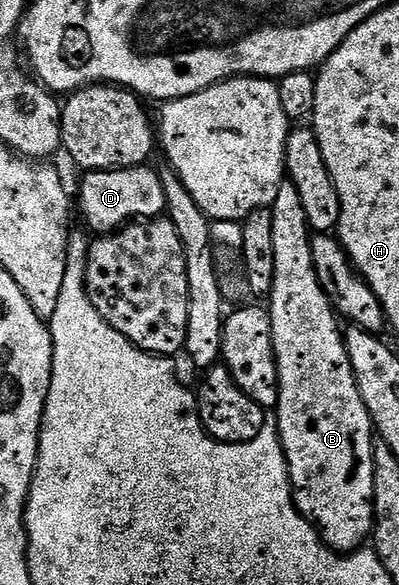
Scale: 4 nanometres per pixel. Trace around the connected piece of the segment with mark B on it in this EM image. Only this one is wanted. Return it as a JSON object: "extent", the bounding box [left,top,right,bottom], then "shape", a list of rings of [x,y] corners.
{"extent":[266,181,374,553],"shape":[[[291,181],[280,184],[278,197],[274,197],[270,208],[274,217],[274,277],[272,278],[272,291],[266,300],[266,310],[270,317],[272,326],[272,340],[274,341],[274,357],[276,358],[276,368],[278,369],[278,401],[274,408],[274,418],[276,430],[280,433],[280,444],[284,450],[284,456],[288,462],[288,476],[292,482],[292,500],[295,501],[300,516],[307,519],[320,534],[320,540],[325,543],[331,551],[341,553],[351,553],[359,551],[369,542],[374,526],[374,428],[372,418],[362,401],[362,393],[358,393],[358,385],[354,377],[354,369],[350,365],[348,350],[344,344],[341,324],[338,316],[332,310],[332,302],[326,297],[322,285],[318,281],[318,273],[314,273],[314,257],[312,256],[312,237],[313,232],[308,226],[306,209],[302,209],[302,197],[298,197],[298,189]]]}

